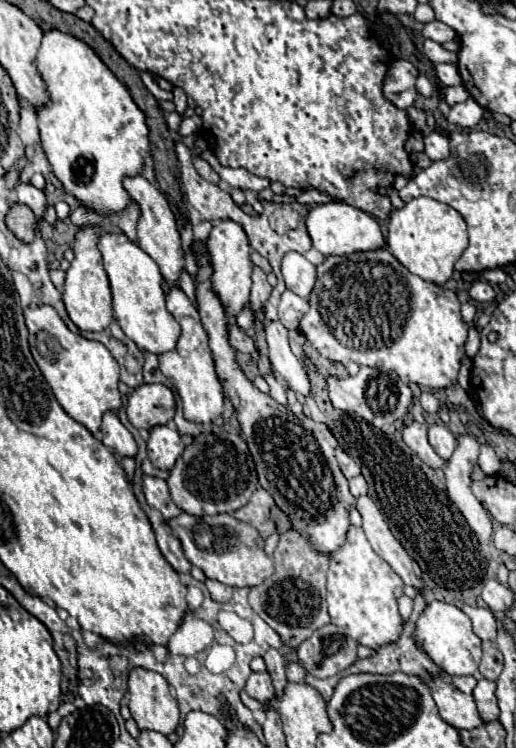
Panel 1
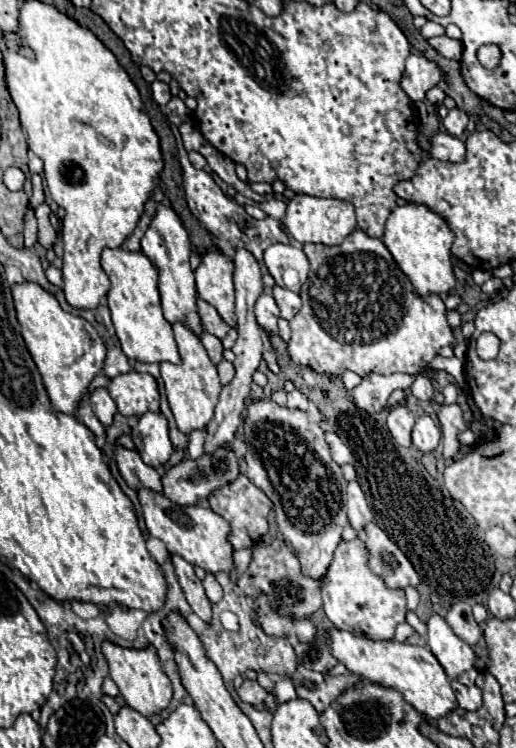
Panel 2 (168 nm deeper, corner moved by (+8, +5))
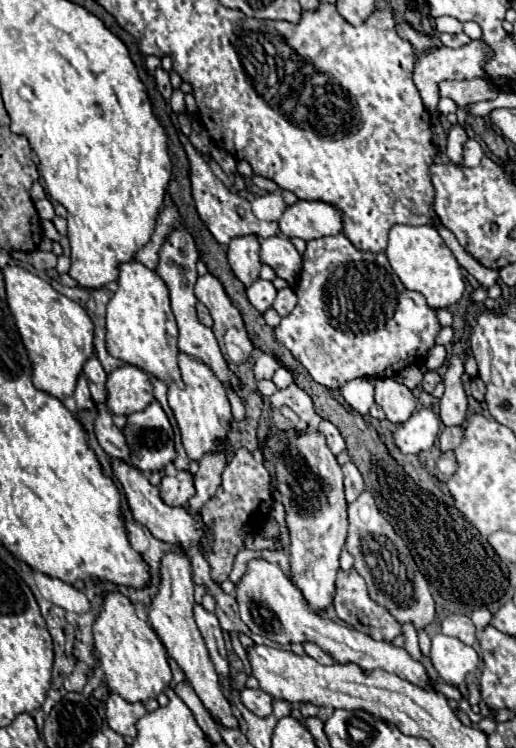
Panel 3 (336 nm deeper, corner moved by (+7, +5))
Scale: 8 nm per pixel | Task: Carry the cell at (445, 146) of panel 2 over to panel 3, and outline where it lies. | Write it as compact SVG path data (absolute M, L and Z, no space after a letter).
M468 140L464 146L464 166L478 166L484 158L484 150L476 140Z

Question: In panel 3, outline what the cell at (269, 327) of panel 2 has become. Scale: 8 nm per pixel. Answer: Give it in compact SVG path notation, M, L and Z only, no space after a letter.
M258 278L254 284L250 284L250 286L246 288L246 294L248 294L250 304L252 304L256 310L266 312L266 310L272 306L274 298L276 298L276 288L274 288L272 282Z

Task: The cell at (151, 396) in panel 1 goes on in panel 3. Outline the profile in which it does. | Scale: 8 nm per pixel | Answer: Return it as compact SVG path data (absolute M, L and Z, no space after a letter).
M120 366L108 374L106 380L106 406L114 414L128 416L144 410L152 402L152 384L146 372L136 366Z

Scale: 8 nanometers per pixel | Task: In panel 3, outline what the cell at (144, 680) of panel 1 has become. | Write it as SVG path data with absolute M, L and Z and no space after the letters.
M104 592L102 610L92 624L94 648L100 656L102 670L106 674L106 684L116 690L128 702L146 702L164 692L172 682L172 672L168 666L168 654L158 634L142 620L134 604L122 592Z

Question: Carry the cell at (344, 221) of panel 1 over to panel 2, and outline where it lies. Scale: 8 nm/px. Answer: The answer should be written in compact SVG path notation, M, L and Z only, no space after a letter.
M297 194L289 206L285 216L287 232L297 242L313 242L313 244L325 244L325 246L337 246L341 244L353 230L357 230L355 220L355 206L345 200L323 200L307 194Z

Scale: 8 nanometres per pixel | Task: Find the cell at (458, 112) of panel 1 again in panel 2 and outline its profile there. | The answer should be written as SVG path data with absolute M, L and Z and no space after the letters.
M459 106L451 108L449 114L443 118L443 126L447 128L449 134L453 136L463 136L465 134L465 128L467 128L467 122L469 122L469 116L465 110L461 110Z

